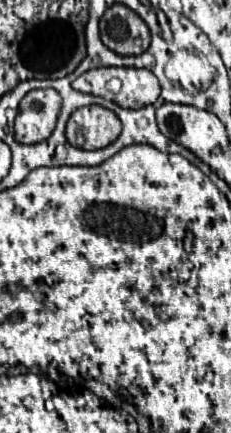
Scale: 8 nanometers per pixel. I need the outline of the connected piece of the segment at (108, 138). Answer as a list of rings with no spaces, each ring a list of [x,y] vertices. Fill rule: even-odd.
[[[85,106],[71,114],[67,122],[67,140],[69,144],[76,144],[85,150],[101,150],[113,144],[121,134],[119,118],[101,106]],[[85,138],[85,144],[84,144]]]

